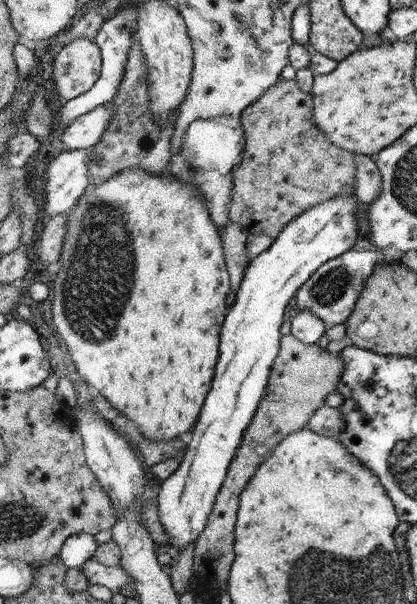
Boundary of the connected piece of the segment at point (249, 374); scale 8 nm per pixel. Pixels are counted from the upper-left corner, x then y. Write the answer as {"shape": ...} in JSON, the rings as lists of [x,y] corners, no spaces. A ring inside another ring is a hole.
{"shape":[[[353,192],[353,195],[339,195],[311,207],[287,224],[287,227],[277,235],[266,251],[261,251],[257,256],[251,257],[248,262],[234,303],[223,323],[221,355],[219,355],[218,368],[215,371],[214,386],[211,387],[210,395],[205,400],[205,406],[202,407],[201,414],[198,416],[198,422],[189,432],[192,438],[186,446],[185,454],[181,456],[180,465],[171,476],[160,482],[160,490],[156,498],[159,504],[158,515],[166,528],[172,553],[185,548],[188,544],[197,544],[199,536],[205,530],[211,511],[214,510],[218,492],[226,480],[226,475],[229,474],[231,461],[242,444],[246,428],[250,426],[257,414],[259,403],[266,395],[270,372],[281,350],[283,335],[281,329],[284,323],[285,308],[291,302],[291,298],[301,290],[302,284],[305,284],[319,267],[328,260],[351,251],[351,248],[355,246],[359,234],[355,212],[359,203]]]}

